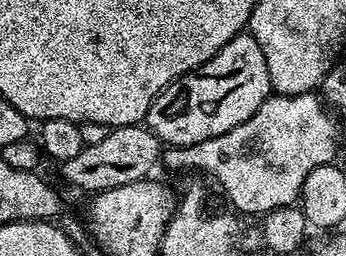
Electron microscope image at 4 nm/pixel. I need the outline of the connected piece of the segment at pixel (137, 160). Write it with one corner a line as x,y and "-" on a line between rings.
118,125
109,128
106,139
84,146
74,159
59,162
60,173
72,185
88,189
89,194
101,193
114,187
126,187
126,183
143,181
155,165
162,161
162,146
152,130
139,125

